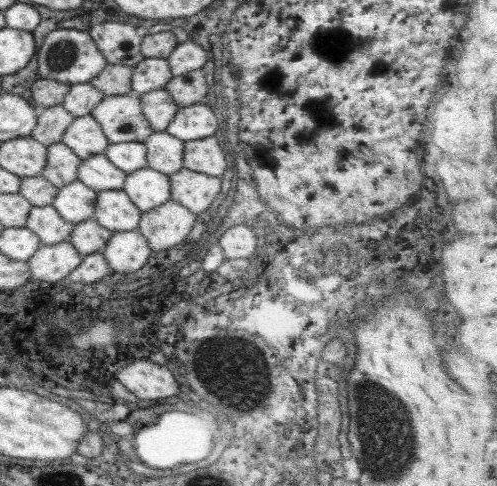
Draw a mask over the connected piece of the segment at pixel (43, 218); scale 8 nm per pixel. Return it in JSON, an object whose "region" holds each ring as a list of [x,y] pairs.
{"region":[[[54,206],[33,207],[28,214],[27,222],[24,224],[32,230],[43,245],[57,244],[68,241],[75,228],[75,224],[67,222],[54,209]]]}

